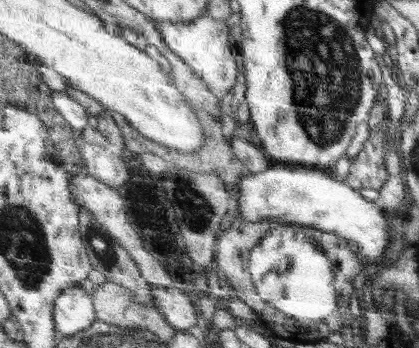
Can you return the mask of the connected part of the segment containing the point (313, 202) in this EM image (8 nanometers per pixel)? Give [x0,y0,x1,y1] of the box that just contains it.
[237,166,389,265]

